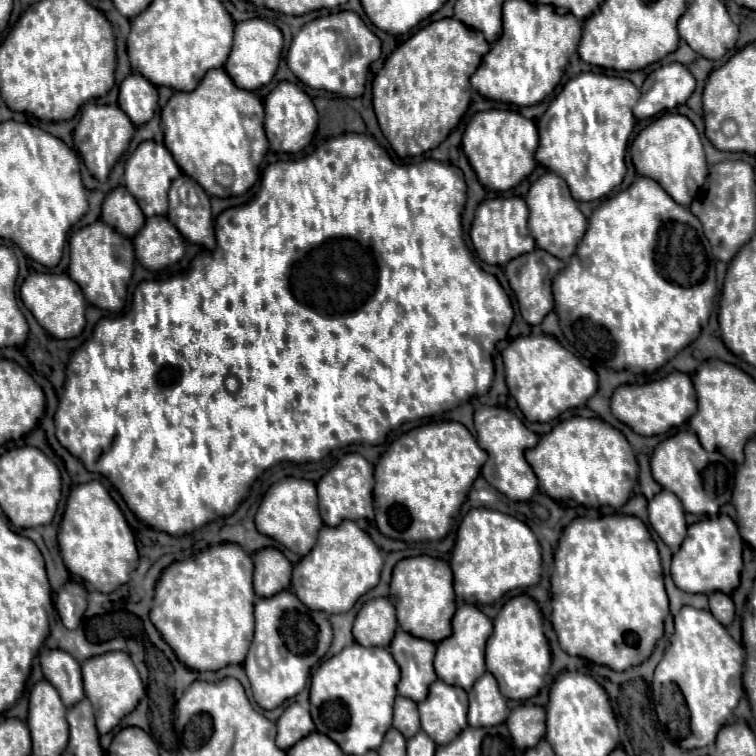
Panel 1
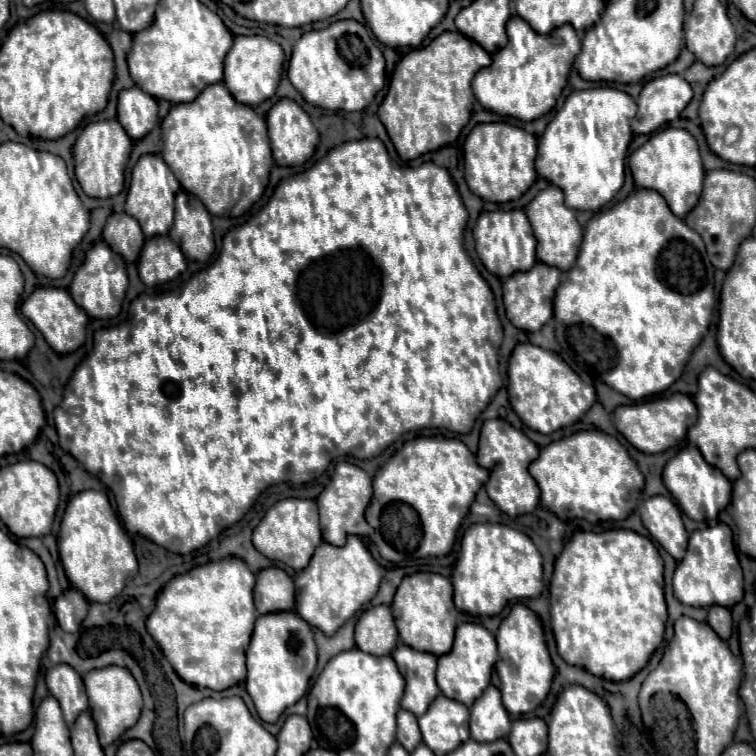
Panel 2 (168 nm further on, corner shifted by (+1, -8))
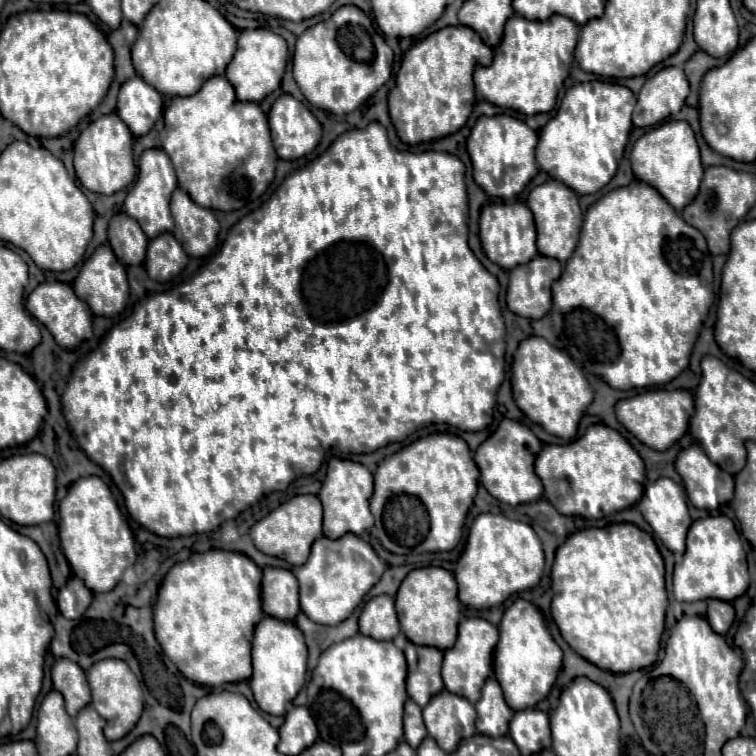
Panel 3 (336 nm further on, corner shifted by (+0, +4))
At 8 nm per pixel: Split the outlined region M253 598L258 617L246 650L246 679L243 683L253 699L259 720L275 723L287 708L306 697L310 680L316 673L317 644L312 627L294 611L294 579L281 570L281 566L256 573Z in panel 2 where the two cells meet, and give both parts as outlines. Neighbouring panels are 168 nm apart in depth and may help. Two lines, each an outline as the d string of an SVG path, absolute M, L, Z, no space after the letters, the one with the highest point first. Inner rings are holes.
M281 566L265 568L256 573L253 598L257 615L294 611L294 579L281 570Z
M295 611L258 615L246 650L246 679L243 683L253 699L259 720L275 723L287 708L306 697L311 687L310 680L316 673L317 661L312 627Z

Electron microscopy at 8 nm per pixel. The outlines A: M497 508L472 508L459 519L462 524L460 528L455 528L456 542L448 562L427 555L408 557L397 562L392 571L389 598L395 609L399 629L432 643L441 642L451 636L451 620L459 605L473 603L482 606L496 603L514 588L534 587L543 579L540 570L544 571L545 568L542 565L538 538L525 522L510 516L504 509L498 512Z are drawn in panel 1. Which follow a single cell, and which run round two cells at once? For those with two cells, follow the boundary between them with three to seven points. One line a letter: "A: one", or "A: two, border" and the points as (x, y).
A: two, border (449, 561), (449, 569), (452, 574), (453, 596), (458, 605)

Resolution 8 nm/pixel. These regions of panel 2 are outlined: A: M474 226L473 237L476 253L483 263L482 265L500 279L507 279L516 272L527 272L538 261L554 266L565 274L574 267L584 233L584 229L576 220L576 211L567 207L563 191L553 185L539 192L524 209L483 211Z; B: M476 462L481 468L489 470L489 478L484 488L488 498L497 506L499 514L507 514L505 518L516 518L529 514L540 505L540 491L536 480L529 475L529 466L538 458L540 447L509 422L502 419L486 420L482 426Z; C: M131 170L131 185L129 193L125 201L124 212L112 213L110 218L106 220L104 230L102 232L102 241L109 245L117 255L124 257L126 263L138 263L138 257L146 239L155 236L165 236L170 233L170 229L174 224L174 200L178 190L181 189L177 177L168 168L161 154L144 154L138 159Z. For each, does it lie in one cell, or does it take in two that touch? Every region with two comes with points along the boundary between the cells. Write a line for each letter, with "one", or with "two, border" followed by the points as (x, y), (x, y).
A: two, border (524, 209), (523, 211), (536, 240), (535, 256), (538, 260)
B: one
C: two, border (123, 212), (126, 212), (138, 223), (145, 239)

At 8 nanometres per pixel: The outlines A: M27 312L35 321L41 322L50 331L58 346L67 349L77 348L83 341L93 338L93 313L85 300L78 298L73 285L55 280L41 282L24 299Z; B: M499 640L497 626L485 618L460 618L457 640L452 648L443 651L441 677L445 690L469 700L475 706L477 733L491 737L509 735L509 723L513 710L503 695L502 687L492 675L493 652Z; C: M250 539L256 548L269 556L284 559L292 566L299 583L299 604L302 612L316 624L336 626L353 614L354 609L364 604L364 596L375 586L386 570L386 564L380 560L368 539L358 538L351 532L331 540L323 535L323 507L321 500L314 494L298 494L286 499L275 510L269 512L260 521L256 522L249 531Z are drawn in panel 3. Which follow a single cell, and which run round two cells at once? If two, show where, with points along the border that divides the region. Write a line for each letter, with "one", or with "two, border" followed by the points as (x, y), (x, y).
A: one
B: two, border (491, 673), (482, 685), (480, 695), (474, 704)
C: two, border (323, 535), (311, 545), (306, 560), (293, 568)

